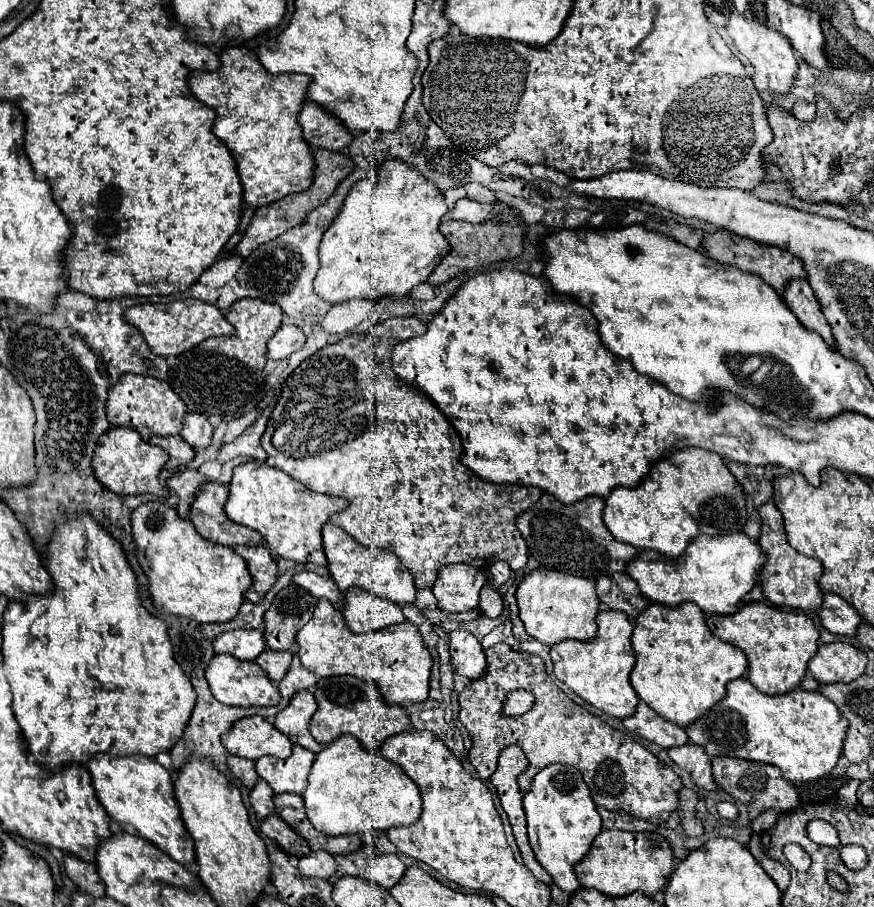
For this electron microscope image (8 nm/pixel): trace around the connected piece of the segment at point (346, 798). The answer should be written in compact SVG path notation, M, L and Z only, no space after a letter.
M341 735L315 757L303 801L309 821L325 835L349 835L371 829L391 829L395 825L413 825L421 815L419 787L399 765L373 751L365 751L361 741L353 735Z

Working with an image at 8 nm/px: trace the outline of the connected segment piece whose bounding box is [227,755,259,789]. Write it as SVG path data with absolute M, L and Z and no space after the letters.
M229 755L227 757L227 765L229 765L229 769L233 771L233 775L237 777L237 779L241 779L241 783L245 785L245 787L255 787L255 783L257 783L257 771L255 771L255 761L251 761L251 759L243 759L243 757L233 757L233 755Z

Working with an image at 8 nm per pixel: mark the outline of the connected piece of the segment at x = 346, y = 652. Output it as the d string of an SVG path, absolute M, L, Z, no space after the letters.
M319 599L313 619L297 633L297 643L301 663L319 677L353 675L373 681L389 705L411 705L427 699L431 653L413 623L393 625L377 633L353 633L343 613L333 609L327 599Z

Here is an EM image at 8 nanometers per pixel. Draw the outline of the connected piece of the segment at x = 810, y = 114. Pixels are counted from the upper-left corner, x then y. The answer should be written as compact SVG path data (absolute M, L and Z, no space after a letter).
M797 99L795 105L793 105L793 109L791 109L791 113L797 119L801 119L803 123L811 123L815 119L815 105L809 103L809 101L805 101L805 99Z

